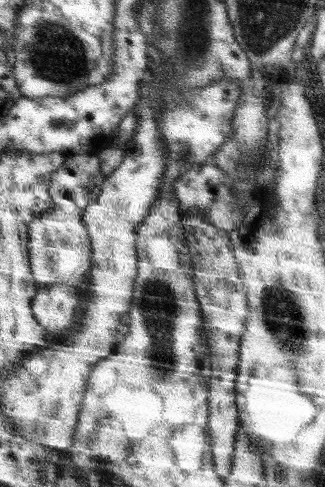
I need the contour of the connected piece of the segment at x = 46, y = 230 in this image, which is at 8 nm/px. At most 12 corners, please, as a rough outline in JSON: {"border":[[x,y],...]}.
{"border":[[70,155],[56,205],[30,223],[40,286],[86,284],[94,250],[84,212],[102,195],[100,157]]}

